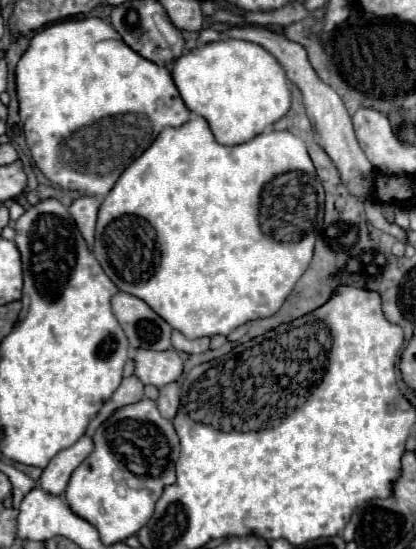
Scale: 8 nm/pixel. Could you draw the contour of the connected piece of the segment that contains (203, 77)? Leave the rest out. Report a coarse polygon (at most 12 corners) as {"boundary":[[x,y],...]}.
{"boundary":[[221,40],[171,66],[185,106],[235,146],[291,106],[281,64]]}

